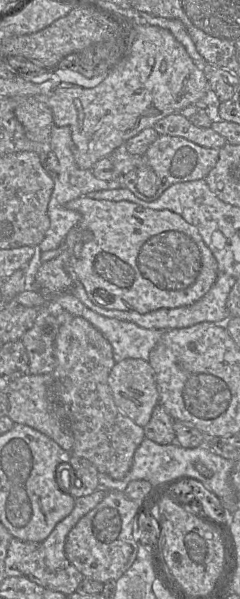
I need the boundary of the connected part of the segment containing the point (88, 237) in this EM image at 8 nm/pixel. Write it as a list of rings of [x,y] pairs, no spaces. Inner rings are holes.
[[[79,197],[66,203],[66,208],[81,214],[79,226],[85,232],[75,245],[72,257],[72,274],[74,279],[85,288],[88,297],[100,307],[113,310],[135,311],[146,314],[159,309],[178,308],[190,305],[201,299],[213,286],[218,276],[218,264],[210,249],[204,243],[197,228],[186,222],[181,216],[169,210],[153,210],[129,201],[96,200]]]

